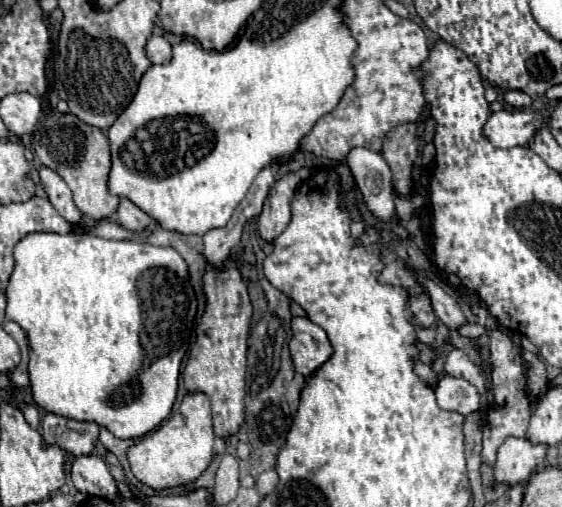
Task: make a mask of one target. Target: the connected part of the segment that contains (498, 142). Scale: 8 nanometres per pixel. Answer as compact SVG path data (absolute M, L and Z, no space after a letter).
M497 111L483 125L483 135L501 149L511 149L517 145L529 145L535 131L543 125L541 115L527 111Z

